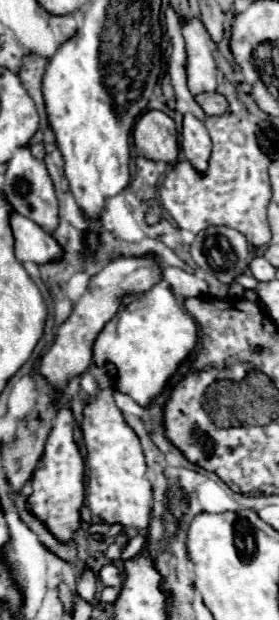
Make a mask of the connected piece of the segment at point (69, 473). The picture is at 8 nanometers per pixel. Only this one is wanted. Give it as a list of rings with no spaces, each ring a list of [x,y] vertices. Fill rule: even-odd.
[[[61,403],[55,425],[45,443],[45,457],[43,457],[45,467],[35,471],[33,493],[27,499],[27,509],[33,515],[41,517],[47,523],[47,527],[53,531],[53,535],[63,541],[73,539],[73,533],[79,529],[79,509],[81,509],[83,497],[85,497],[85,491],[83,491],[85,465],[83,465],[83,457],[79,453],[79,447],[73,439],[73,423],[75,423],[75,419],[73,419],[69,405]]]

